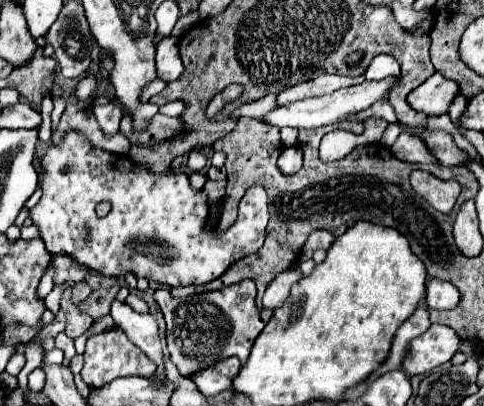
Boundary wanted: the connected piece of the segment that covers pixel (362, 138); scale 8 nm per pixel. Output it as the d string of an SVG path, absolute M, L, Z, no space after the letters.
M371 117L371 119L365 119L365 129L359 137L359 145L373 145L373 143L379 143L385 127L387 127L387 121L381 119L381 117Z

